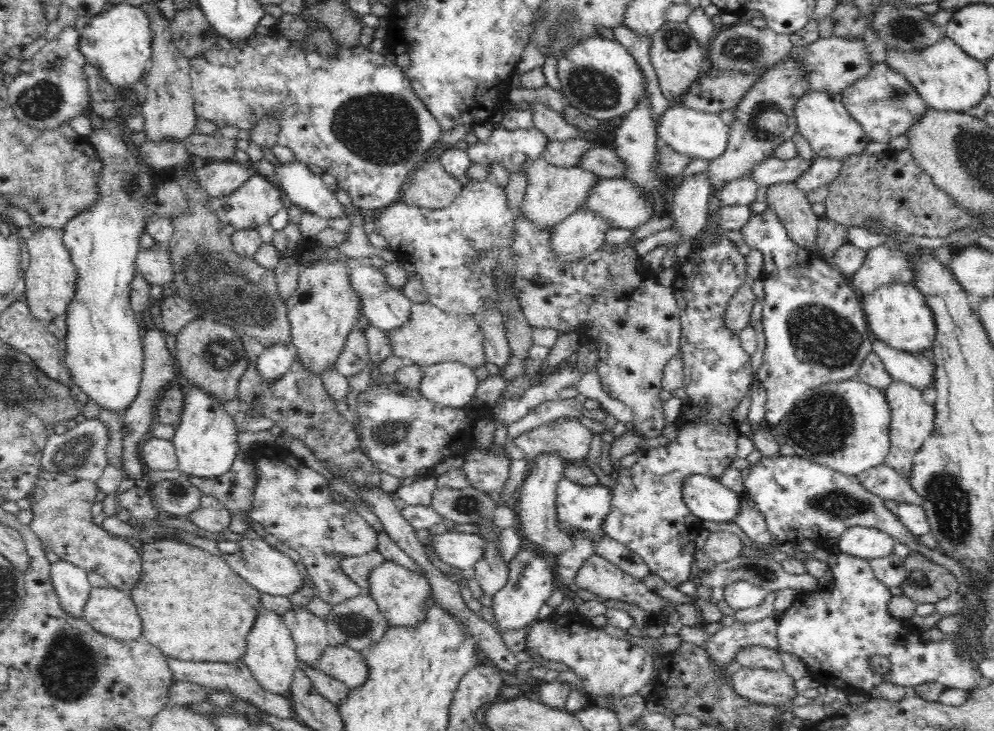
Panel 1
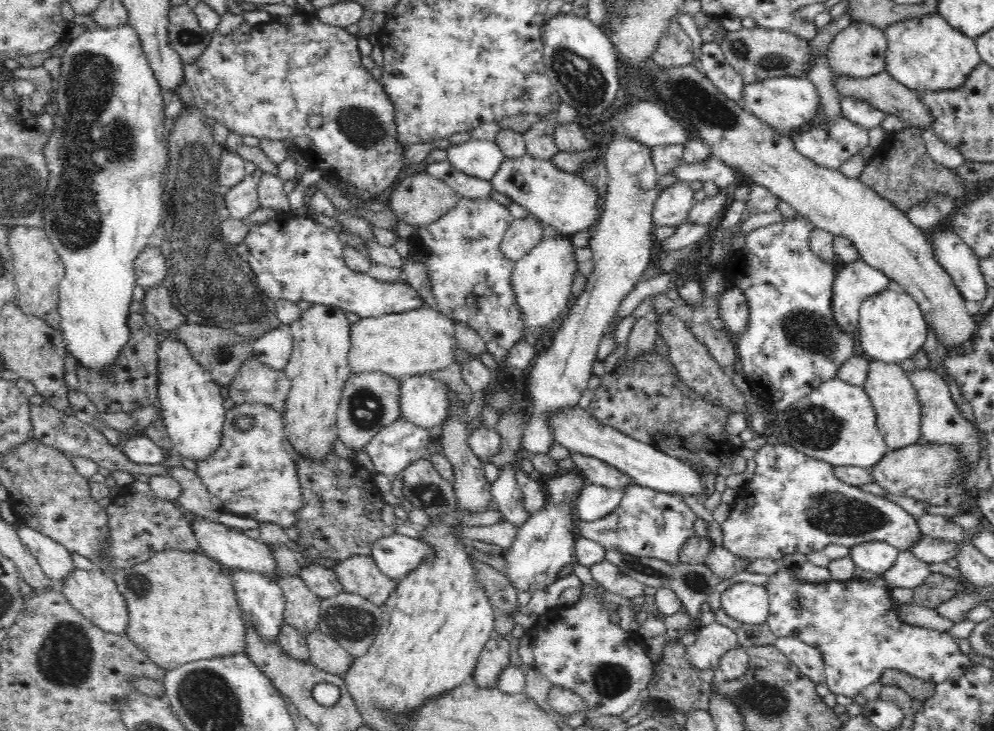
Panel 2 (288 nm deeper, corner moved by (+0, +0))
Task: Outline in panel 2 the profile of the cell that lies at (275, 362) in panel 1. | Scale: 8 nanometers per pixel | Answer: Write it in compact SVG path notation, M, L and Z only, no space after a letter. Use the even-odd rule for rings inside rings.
M280 326L278 330L266 332L262 338L254 340L254 358L276 370L286 368L292 350L294 350L294 338L290 326Z

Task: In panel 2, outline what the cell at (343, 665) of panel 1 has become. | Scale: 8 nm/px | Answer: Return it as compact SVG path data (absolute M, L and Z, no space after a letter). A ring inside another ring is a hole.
M318 628L306 634L306 644L308 644L310 662L326 672L338 674L340 678L344 678L344 674L354 662L354 658L332 636L326 636Z

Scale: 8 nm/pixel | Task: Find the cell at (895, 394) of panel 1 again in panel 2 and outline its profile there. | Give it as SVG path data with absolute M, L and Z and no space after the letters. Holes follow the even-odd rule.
M870 360L868 366L868 380L862 386L872 408L876 412L878 432L886 440L888 448L898 450L904 446L916 446L920 438L920 424L922 424L922 410L916 396L916 388L910 380L910 372L906 372L900 364L886 364L880 360Z

